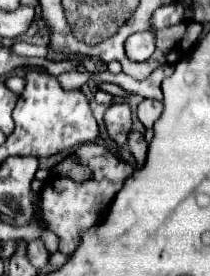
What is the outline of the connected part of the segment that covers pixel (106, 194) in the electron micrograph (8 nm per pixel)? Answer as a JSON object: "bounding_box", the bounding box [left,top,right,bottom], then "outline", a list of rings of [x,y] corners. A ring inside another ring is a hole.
{"bounding_box":[39,143,133,253],"outline":[[[97,143],[79,145],[75,155],[79,157],[81,163],[91,167],[93,179],[85,181],[85,183],[75,183],[67,177],[51,175],[45,181],[41,195],[39,195],[41,197],[41,203],[39,203],[41,217],[49,223],[49,229],[55,235],[59,235],[59,239],[61,239],[59,251],[63,251],[63,253],[73,253],[73,249],[79,247],[81,233],[99,223],[99,220],[107,213],[115,195],[119,193],[119,189],[123,187],[123,181],[133,173],[133,167],[129,163],[121,161],[119,157],[115,157],[113,153],[109,153],[105,147],[101,147]]]}

